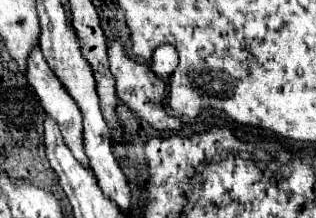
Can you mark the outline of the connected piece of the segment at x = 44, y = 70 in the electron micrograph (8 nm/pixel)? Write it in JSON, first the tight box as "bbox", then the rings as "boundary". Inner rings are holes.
{"bbox":[26,49,90,169],"boundary":[[[36,49],[32,51],[30,59],[28,59],[28,69],[26,69],[26,79],[28,83],[36,89],[36,95],[40,99],[40,105],[42,109],[46,111],[48,117],[52,117],[56,121],[56,125],[60,127],[62,131],[62,137],[64,137],[64,143],[70,147],[70,151],[74,153],[74,157],[90,169],[90,163],[88,163],[88,157],[84,155],[84,137],[82,137],[82,115],[80,115],[80,109],[76,107],[76,101],[68,95],[68,91],[64,91],[64,85],[60,83],[60,79],[56,79],[54,71],[48,67],[46,59],[42,57],[42,51]]]}

